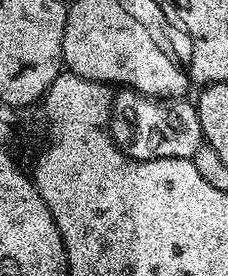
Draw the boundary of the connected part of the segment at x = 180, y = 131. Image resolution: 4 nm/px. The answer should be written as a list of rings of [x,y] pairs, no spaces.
[[[126,87],[114,94],[110,107],[111,137],[134,161],[191,159],[203,144],[201,119],[187,99],[156,99]]]

